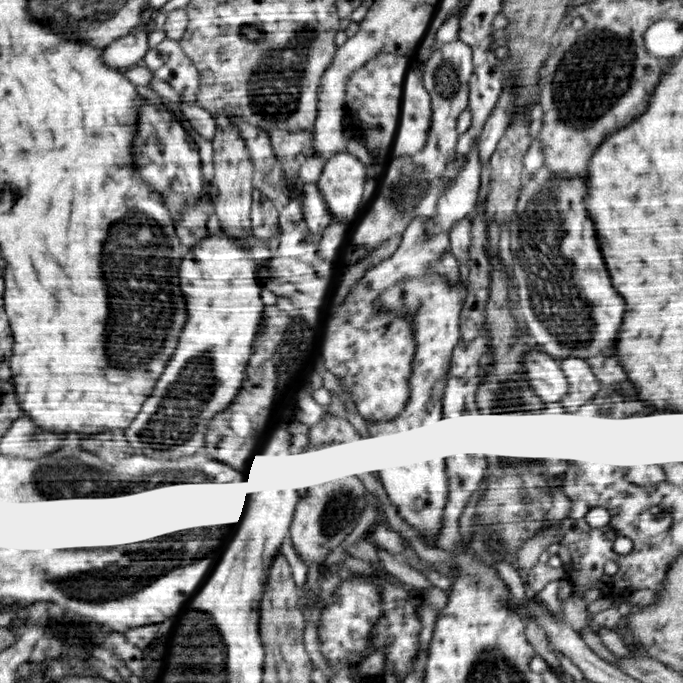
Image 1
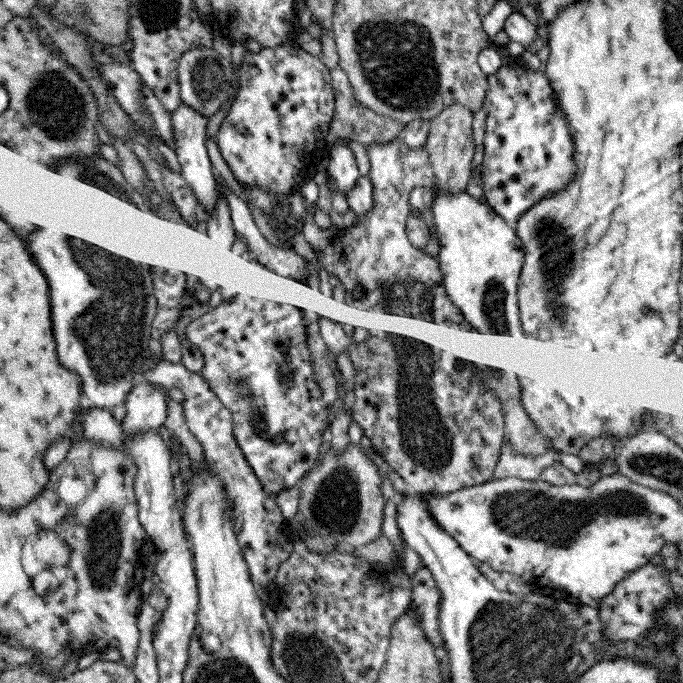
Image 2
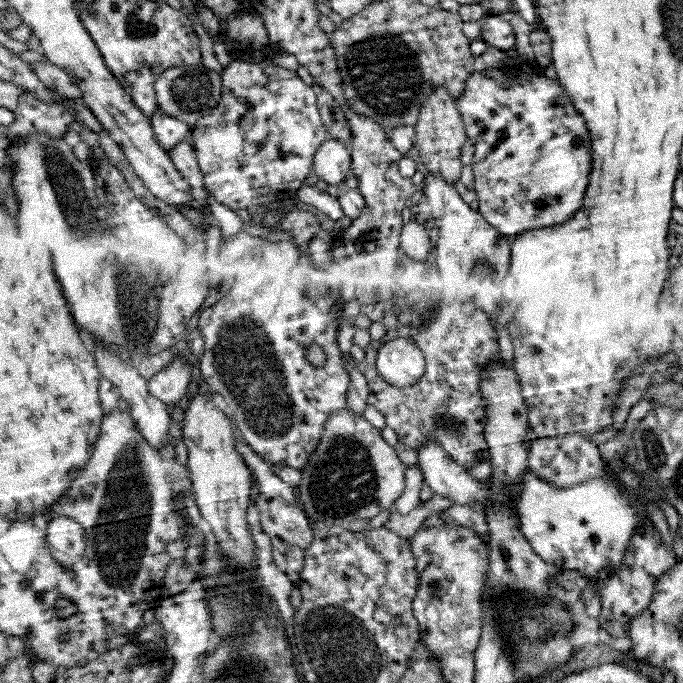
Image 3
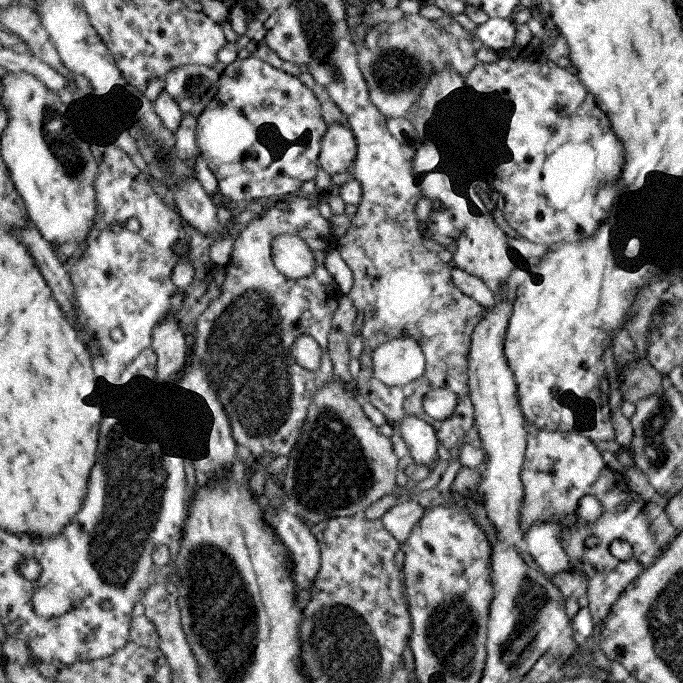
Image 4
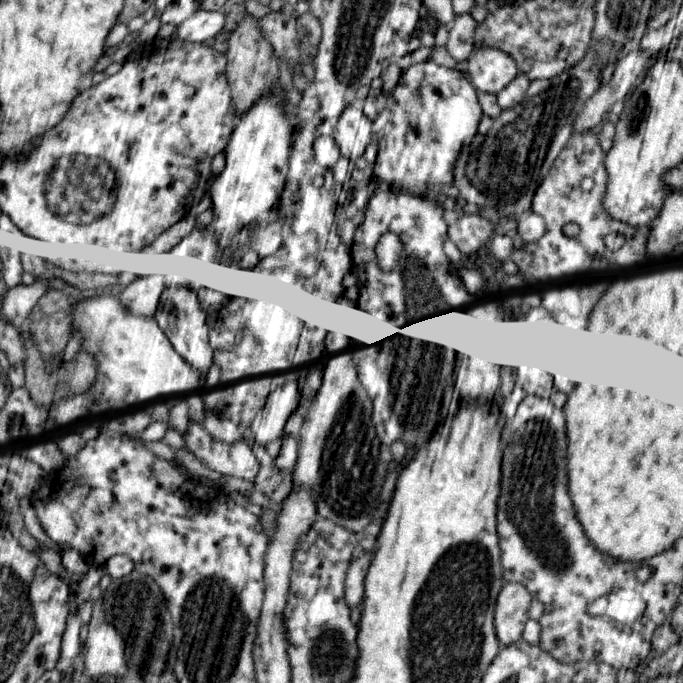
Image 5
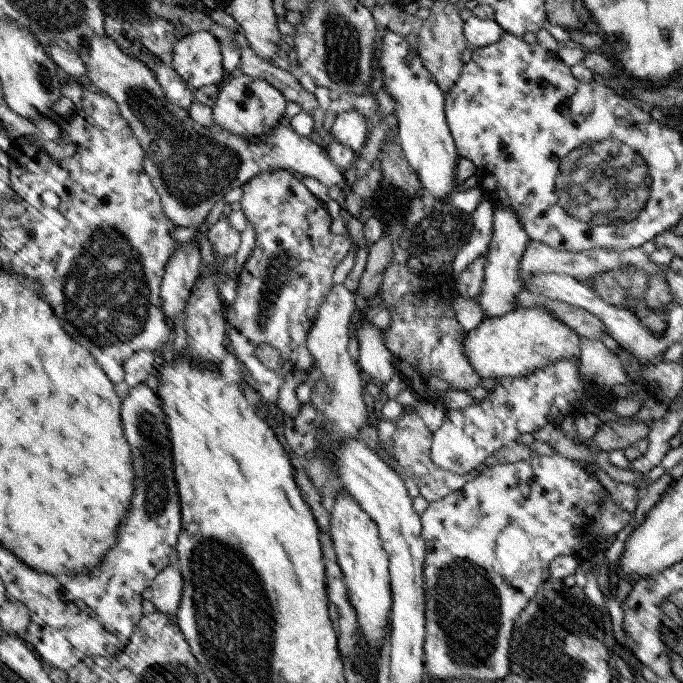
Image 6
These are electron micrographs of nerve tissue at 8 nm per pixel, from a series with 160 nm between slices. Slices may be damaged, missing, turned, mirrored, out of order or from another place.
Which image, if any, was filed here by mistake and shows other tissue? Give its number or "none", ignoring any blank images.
none

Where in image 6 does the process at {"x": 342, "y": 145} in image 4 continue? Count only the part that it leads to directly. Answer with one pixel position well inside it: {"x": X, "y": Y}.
{"x": 352, "y": 129}

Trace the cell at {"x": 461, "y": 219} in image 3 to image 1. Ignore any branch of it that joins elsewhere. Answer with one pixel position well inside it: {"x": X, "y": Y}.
{"x": 222, "y": 297}

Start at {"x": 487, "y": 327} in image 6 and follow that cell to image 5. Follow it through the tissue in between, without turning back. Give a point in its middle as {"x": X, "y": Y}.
{"x": 137, "y": 371}

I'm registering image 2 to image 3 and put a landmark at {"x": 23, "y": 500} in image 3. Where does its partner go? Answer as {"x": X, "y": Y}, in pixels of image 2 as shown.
{"x": 11, "y": 513}

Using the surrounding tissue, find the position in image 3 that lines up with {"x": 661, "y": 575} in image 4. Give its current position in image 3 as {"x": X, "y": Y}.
{"x": 669, "y": 576}

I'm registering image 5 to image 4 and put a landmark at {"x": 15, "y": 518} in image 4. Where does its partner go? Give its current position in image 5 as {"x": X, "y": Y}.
{"x": 663, "y": 524}

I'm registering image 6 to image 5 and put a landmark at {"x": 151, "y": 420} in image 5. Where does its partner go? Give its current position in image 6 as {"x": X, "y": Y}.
{"x": 523, "y": 423}

